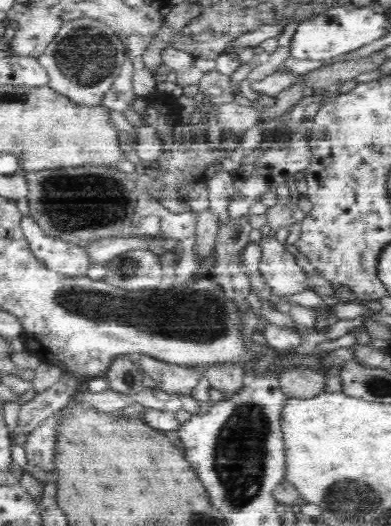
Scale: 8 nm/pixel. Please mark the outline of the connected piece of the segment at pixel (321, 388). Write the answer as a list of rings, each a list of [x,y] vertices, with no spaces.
[[[309,370],[285,371],[278,382],[288,398],[313,398],[325,392],[327,388],[327,376]]]

